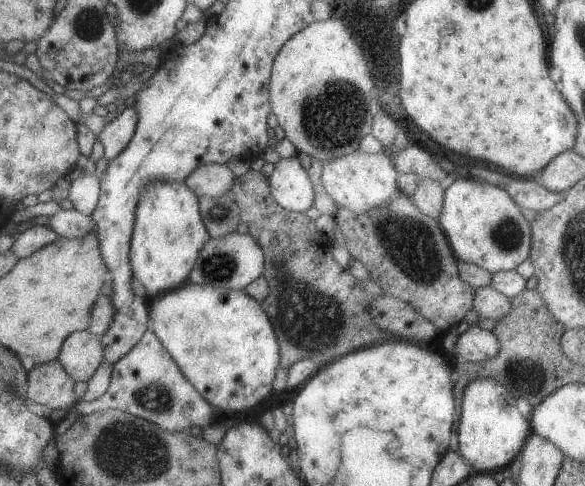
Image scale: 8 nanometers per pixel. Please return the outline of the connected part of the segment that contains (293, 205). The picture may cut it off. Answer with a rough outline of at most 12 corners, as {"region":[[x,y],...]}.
{"region":[[298,156],[281,158],[270,175],[282,207],[304,212],[314,185]]}

